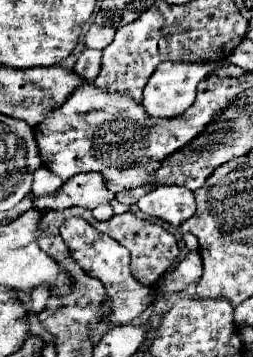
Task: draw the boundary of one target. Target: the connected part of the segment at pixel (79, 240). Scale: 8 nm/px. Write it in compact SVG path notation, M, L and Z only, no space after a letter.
M84 218L64 220L64 224L60 226L60 234L70 248L72 258L82 266L82 270L90 276L96 276L103 284L106 284L106 292L112 298L112 308L106 320L114 324L126 324L154 304L156 300L154 288L142 286L140 282L134 280L129 268L130 252L120 243L102 232L96 232Z

